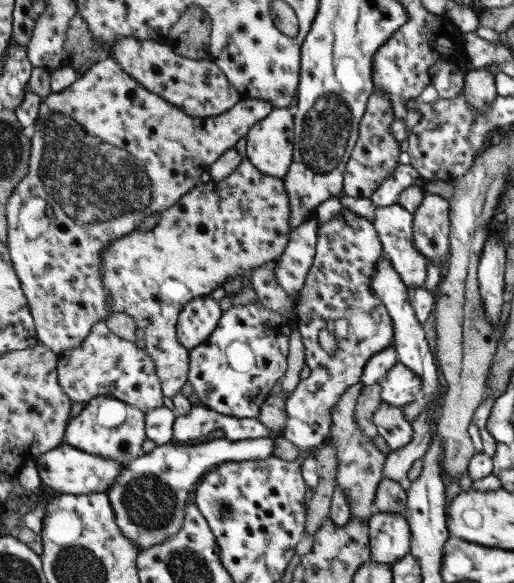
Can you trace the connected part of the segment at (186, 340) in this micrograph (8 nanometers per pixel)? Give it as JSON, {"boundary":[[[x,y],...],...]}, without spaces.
{"boundary":[[[211,295],[197,298],[184,305],[176,323],[179,343],[191,352],[193,347],[204,343],[215,331],[221,316],[219,302]]]}

